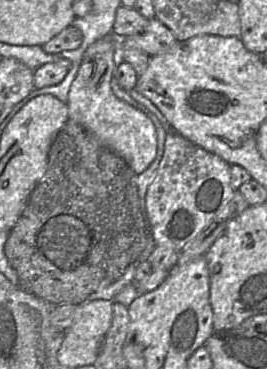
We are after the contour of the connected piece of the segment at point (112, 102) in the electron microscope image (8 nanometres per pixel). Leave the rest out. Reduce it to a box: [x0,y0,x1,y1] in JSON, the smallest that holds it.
[68,33,157,174]

